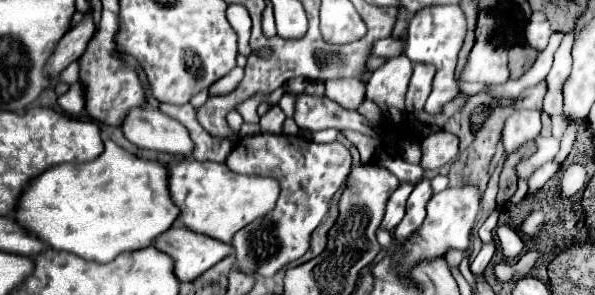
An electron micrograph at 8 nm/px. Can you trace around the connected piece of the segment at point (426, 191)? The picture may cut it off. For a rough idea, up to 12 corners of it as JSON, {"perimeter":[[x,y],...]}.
{"perimeter":[[430,180],[414,186],[394,236],[400,244],[426,216]]}

